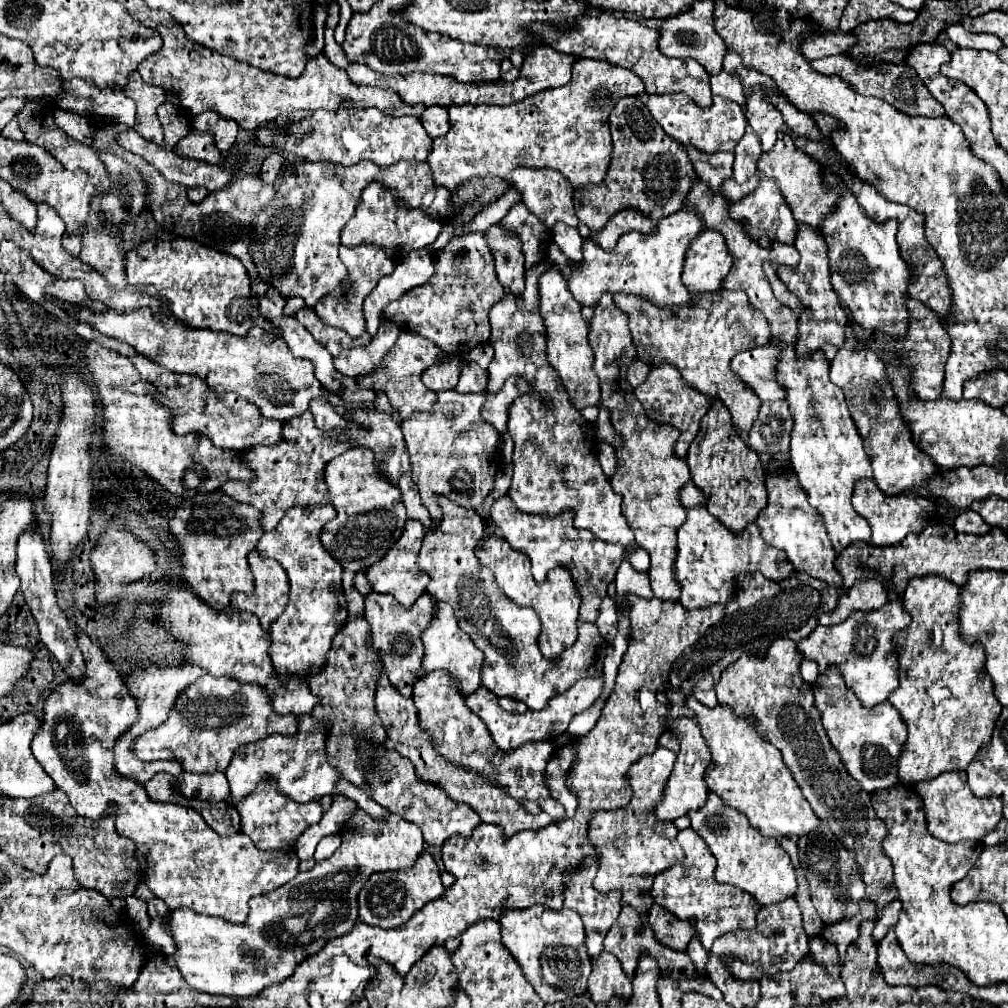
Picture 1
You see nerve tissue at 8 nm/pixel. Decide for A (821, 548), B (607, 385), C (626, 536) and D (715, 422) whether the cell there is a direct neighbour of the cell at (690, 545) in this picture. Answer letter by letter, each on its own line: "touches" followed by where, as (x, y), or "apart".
A: touches (774, 546)
B: touches (676, 540)
C: apart
D: touches (707, 508)

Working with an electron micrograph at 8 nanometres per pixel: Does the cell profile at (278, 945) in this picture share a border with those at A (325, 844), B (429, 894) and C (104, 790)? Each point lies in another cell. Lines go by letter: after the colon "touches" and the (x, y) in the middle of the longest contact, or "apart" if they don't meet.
A: touches (334, 851)
B: touches (381, 872)
C: touches (249, 905)

